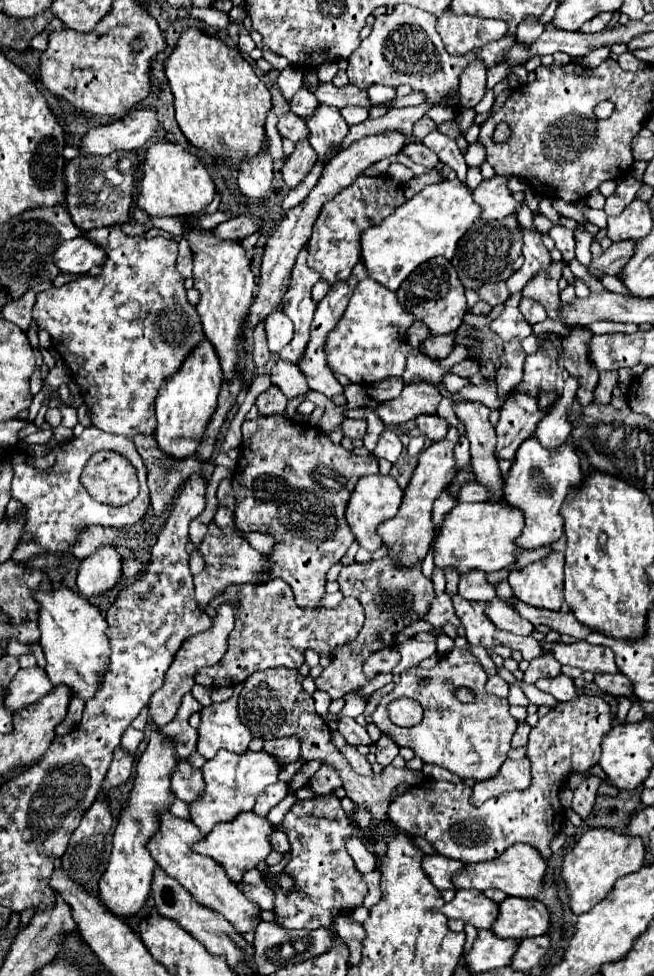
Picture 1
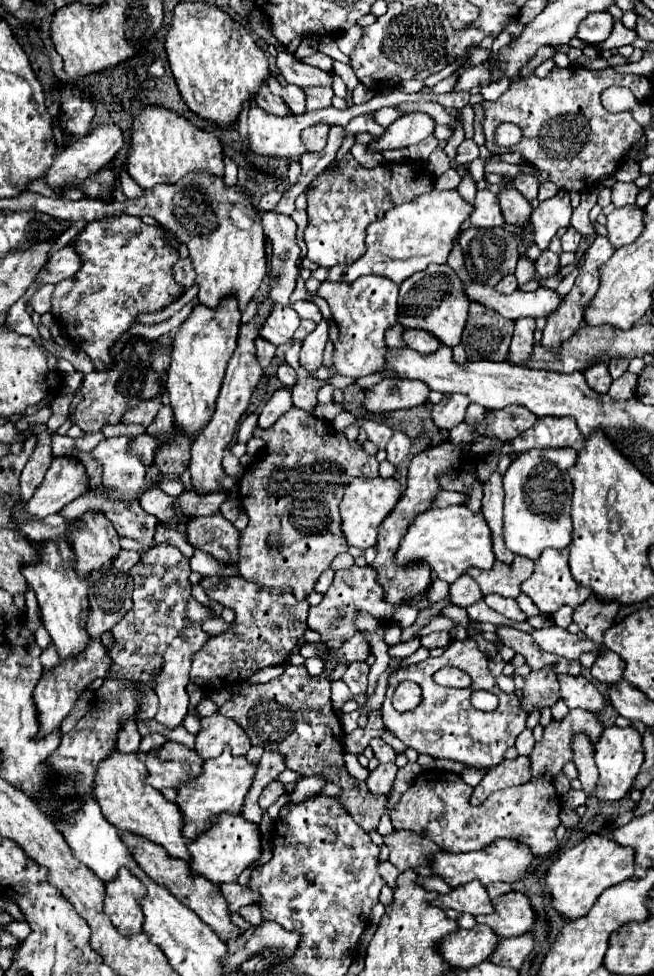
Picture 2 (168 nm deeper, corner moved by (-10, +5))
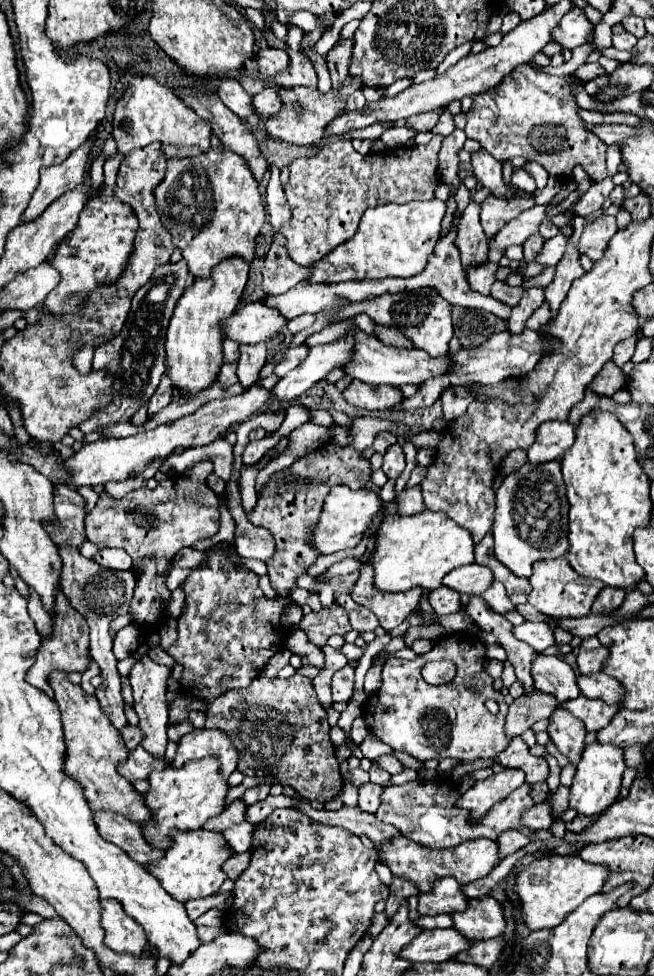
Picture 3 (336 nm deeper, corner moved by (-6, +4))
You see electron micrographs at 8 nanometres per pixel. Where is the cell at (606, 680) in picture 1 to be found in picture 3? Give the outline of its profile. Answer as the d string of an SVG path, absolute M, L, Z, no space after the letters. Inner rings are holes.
M596 636L584 638L582 644L580 644L580 652L578 652L578 670L580 670L580 674L592 674L592 672L602 670L602 664L606 662L608 656L610 654L608 654L606 646L602 646Z

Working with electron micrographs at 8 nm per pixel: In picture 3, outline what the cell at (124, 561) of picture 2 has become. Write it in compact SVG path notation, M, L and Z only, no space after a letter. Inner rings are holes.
M104 548L96 552L92 560L110 570L130 570L132 566L132 558L124 550L118 550L118 548Z

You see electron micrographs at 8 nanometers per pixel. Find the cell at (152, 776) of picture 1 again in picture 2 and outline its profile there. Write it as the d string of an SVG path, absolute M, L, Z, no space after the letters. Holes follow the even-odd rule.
M122 867L118 875L106 883L104 911L106 915L110 915L112 925L122 931L122 935L142 931L144 913L140 907L140 899L144 897L144 883L128 867Z

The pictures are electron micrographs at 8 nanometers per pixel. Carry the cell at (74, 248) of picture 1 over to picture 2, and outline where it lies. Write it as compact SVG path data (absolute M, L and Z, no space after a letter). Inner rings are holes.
M70 243L70 245L64 245L60 251L56 251L52 255L48 265L38 273L36 281L40 285L44 285L44 283L60 283L62 279L72 277L80 267L82 267L82 257L78 255L74 245Z

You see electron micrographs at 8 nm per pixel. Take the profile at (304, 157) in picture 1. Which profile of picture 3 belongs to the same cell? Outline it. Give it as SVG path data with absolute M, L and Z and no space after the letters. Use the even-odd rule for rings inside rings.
M346 76L340 90L330 90L330 92L320 92L318 88L306 88L306 86L292 86L292 88L276 86L278 96L282 100L282 108L278 114L264 120L264 128L270 136L290 144L304 144L304 146L316 144L322 140L322 132L326 124L344 112L348 96L358 88L362 88L362 80L352 76Z

